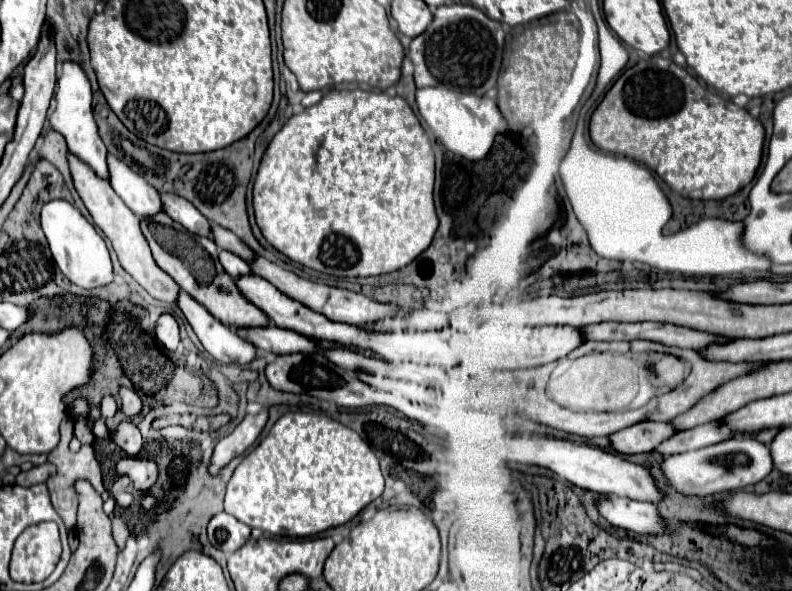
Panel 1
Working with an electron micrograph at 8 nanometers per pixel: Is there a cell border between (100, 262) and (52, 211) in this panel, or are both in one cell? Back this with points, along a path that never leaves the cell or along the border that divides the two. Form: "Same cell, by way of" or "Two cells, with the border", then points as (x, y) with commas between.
Same cell, by way of (71, 237)

